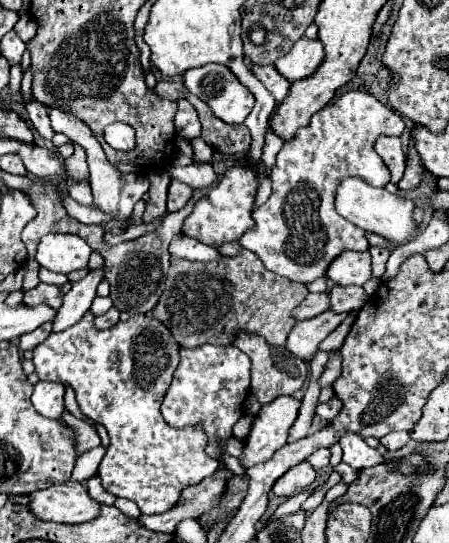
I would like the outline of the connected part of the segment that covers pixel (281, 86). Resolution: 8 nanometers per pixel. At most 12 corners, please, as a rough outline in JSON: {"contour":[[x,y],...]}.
{"contour":[[253,64],[251,72],[277,102],[287,96],[291,82],[273,66]]}

